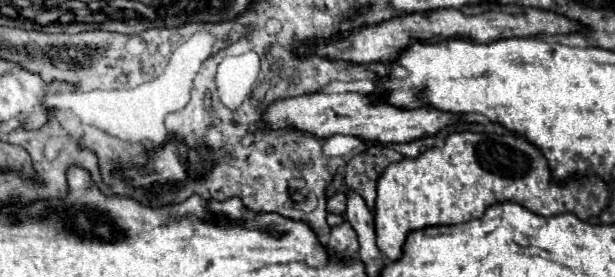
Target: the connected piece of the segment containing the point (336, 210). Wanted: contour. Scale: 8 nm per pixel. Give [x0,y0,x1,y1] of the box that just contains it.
[326,192,346,216]

